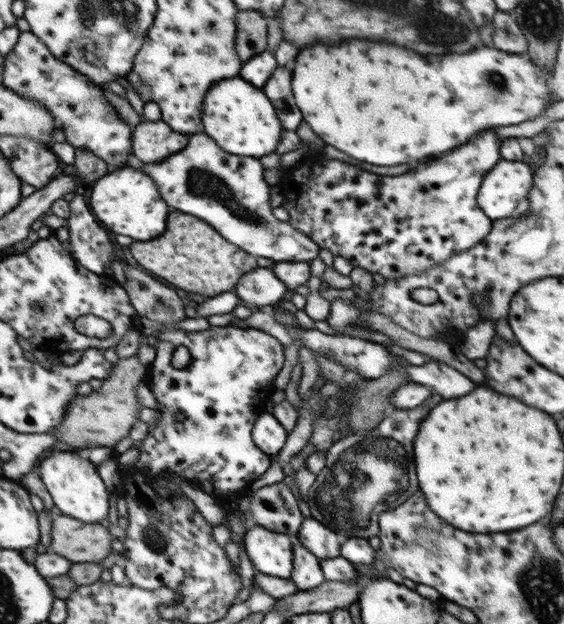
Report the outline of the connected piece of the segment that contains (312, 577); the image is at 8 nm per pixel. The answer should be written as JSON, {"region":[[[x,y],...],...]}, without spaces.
{"region":[[[293,536],[293,572],[290,578],[295,581],[299,590],[314,589],[324,581],[320,560],[301,545],[301,540]]]}

